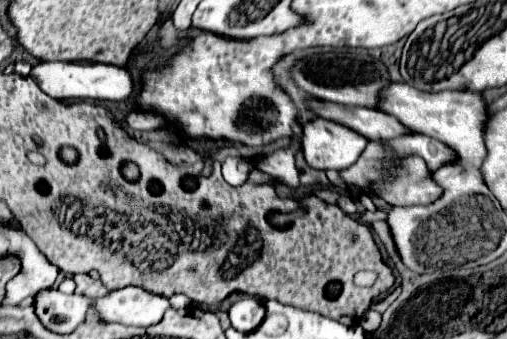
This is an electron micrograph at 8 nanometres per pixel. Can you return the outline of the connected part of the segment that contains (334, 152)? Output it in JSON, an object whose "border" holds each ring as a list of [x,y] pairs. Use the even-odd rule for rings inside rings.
{"border":[[[313,118],[303,126],[303,156],[315,170],[345,170],[357,162],[367,146],[367,138],[355,130]]]}

